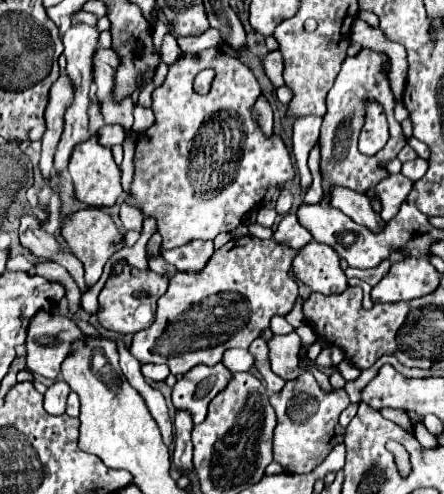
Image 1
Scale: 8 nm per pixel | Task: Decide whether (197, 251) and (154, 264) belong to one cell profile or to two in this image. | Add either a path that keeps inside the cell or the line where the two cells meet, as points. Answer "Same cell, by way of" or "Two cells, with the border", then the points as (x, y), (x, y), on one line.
Two cells, with the border (161, 256), (169, 264), (176, 266), (178, 271)

